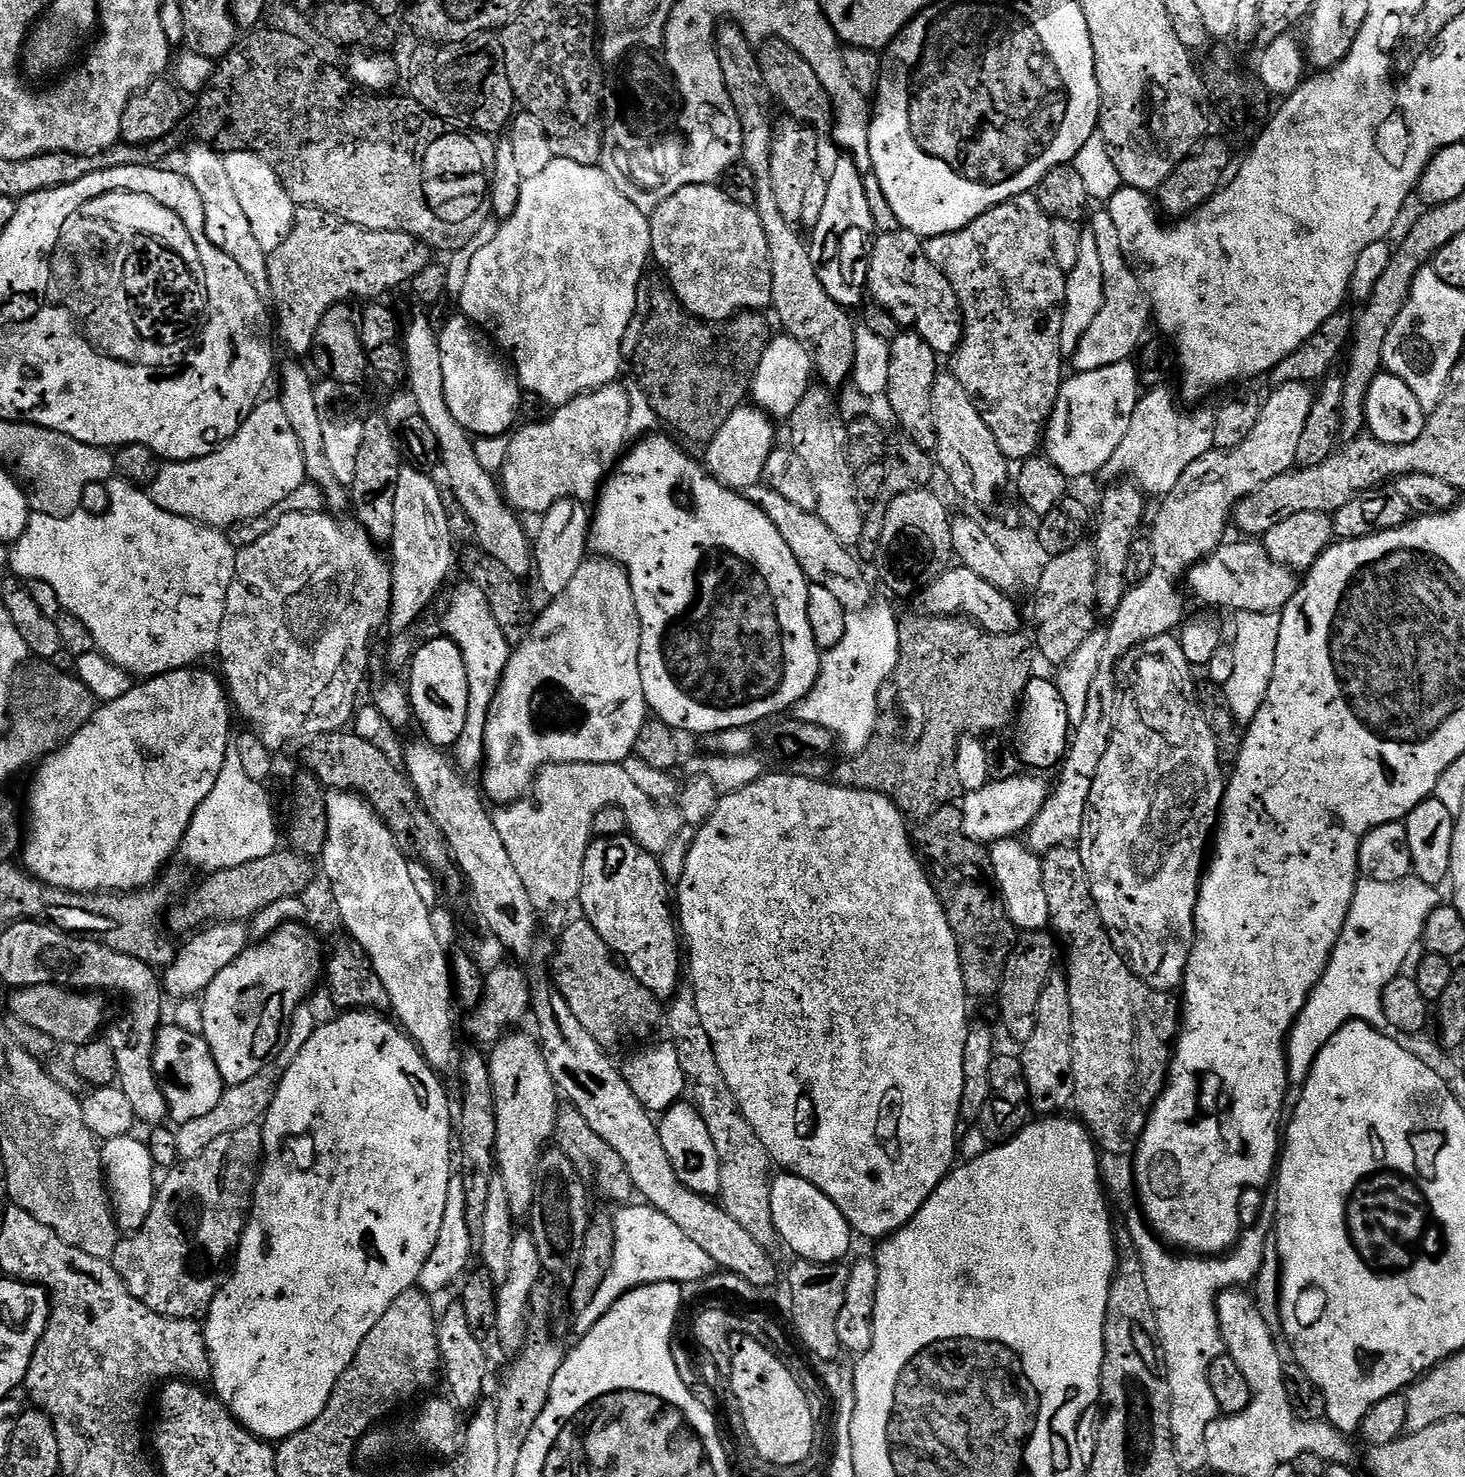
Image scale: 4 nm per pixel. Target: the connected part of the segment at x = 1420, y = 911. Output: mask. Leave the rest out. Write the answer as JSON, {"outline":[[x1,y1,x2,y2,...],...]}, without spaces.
{"outline":[[1414,874,1402,882,1374,882,1364,878,1357,883,1346,926,1342,926,1342,934,1332,951,1332,961,1329,962,1324,977,1316,984,1316,989,1308,996,1308,1002,1288,1036,1288,1078,1293,1085,1303,1085,1322,1046,1330,1042,1330,1038,1342,1025,1349,1024,1352,1020,1365,1020,1373,1028,1385,1027,1384,991,1395,976,1405,971,1404,963,1407,962,1408,955,1421,943,1426,918,1430,918,1433,910,1440,907,1442,897,1436,892,1439,891,1433,885,1422,882]]}

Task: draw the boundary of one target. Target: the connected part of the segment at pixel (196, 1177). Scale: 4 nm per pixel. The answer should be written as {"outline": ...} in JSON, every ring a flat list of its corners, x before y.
{"outline":[[251,1124,242,1126,239,1130,230,1131,228,1134,222,1134,222,1138,217,1138,215,1142,210,1142,210,1146,203,1154,198,1154,198,1158,185,1160,176,1164,175,1167,167,1169,168,1176,159,1181,154,1198,154,1206,150,1208,150,1214,146,1222,137,1232,125,1235,117,1244,114,1254,110,1257,110,1263,118,1270,118,1274,126,1282,130,1294,138,1298,150,1310,158,1314,168,1316,172,1320,196,1320,207,1313,208,1307,214,1302,226,1279,226,1273,233,1263,235,1254,240,1249,240,1239,244,1236,244,1228,248,1225,248,1217,252,1210,252,1197,256,1190,256,1181,259,1180,260,1169,264,1159,264,1131,260,1124]]}

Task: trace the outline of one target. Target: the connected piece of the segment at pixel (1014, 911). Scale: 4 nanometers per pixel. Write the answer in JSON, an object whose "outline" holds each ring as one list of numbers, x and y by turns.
{"outline":[[1006,838,991,845,989,856,995,872,996,885,1007,906,1008,917,1022,932,1043,931,1049,927,1049,899,1046,897,1041,857,1016,838]]}

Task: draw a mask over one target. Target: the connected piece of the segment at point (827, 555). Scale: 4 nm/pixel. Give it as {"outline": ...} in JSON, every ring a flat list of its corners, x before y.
{"outline":[[763,482,747,488,746,495,749,500,759,504,770,522,774,522,774,526,778,526,778,532,782,534,782,538,786,538,786,546,794,550,798,566,802,566,805,576,812,584,826,586,826,590,830,590,830,594,834,594,834,598,842,602,845,610,859,610,873,599,859,562,848,553,851,551,845,544,838,542,838,538,830,534,830,526,826,526,826,522,822,522,815,512,799,509]]}

